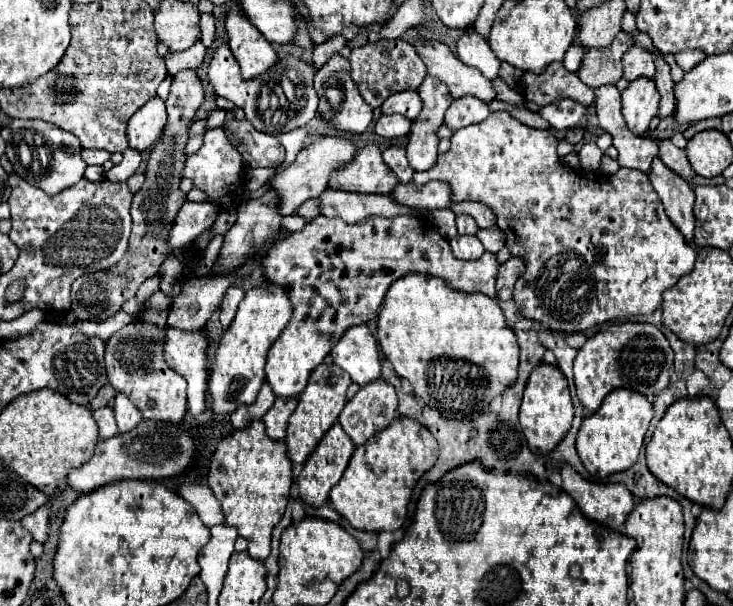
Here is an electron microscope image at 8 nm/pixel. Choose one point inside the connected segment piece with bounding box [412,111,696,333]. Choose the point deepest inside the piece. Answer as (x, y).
(597, 247)

